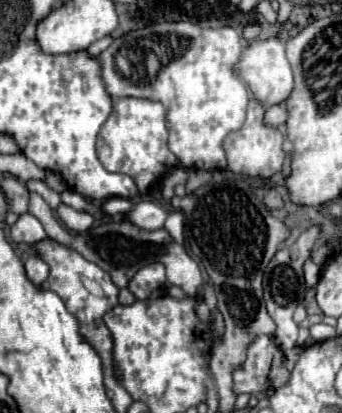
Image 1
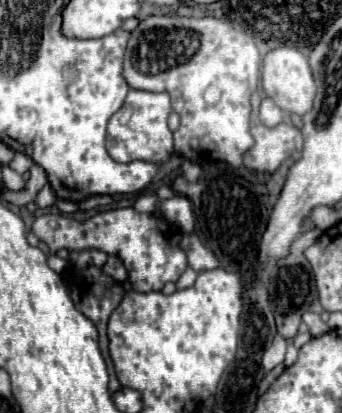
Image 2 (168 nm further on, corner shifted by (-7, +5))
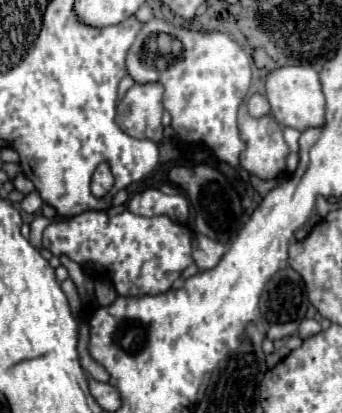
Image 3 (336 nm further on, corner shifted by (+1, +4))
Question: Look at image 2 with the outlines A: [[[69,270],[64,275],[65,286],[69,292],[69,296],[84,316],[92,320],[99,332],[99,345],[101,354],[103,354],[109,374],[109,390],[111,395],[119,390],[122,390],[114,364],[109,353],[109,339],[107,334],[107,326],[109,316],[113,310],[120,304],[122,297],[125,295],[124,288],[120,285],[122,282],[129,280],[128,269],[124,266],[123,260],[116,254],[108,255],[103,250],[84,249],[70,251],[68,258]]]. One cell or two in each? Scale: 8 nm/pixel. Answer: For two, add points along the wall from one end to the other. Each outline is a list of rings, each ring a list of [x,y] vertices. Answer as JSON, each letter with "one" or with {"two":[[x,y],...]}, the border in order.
{"A":{"two":[[108,255],[103,269],[119,283]]}}

